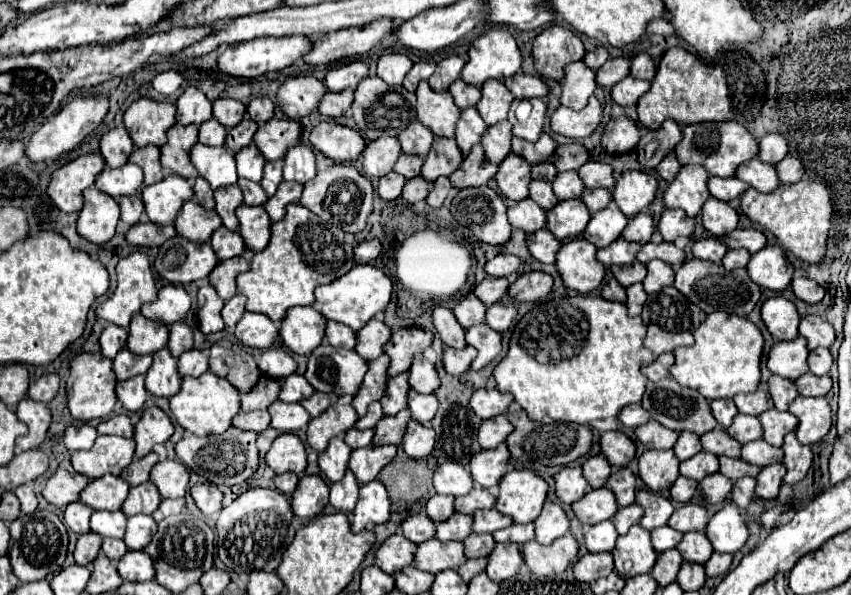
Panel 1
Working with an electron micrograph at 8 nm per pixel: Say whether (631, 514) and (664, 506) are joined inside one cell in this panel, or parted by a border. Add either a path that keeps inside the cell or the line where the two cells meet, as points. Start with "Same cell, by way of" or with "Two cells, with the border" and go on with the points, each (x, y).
Two cells, with the border (635, 502), (637, 505), (640, 505), (642, 507), (642, 510), (644, 510), (643, 516), (640, 518), (638, 524)

